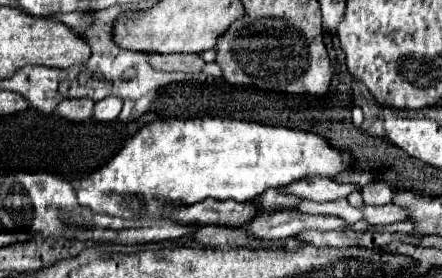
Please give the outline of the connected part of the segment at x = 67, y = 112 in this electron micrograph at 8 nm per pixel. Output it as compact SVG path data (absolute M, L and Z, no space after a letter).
M64 100L60 102L60 106L56 108L56 112L68 120L76 120L76 122L82 122L82 120L88 120L92 118L92 112L94 112L94 100Z

